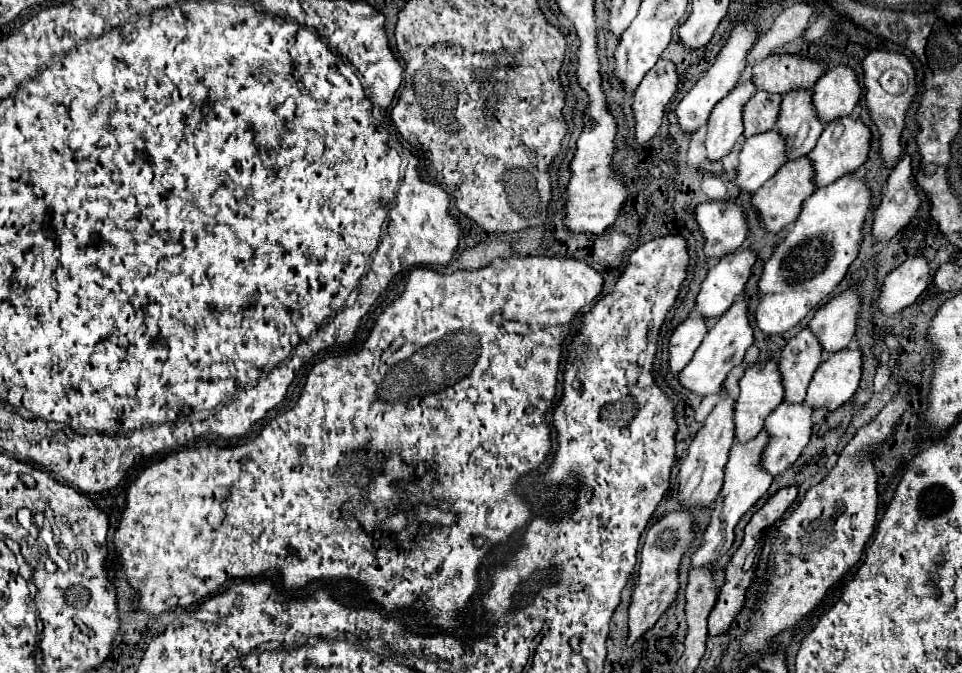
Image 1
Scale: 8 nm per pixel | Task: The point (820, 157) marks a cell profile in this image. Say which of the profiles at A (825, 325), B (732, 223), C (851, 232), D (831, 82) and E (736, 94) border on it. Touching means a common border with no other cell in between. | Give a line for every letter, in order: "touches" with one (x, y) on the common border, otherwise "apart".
A: apart
B: apart
C: touches (834, 180)
D: touches (836, 120)
E: apart

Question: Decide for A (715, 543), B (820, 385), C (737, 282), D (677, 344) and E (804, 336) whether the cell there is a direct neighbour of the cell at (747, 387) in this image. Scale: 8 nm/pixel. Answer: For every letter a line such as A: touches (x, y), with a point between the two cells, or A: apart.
A: touches (750, 440)
B: apart
C: apart
D: apart
E: touches (780, 379)

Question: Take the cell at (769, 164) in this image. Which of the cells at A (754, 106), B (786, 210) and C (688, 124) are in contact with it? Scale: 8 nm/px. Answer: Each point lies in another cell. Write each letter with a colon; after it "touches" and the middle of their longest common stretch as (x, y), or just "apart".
A: touches (759, 133)
B: touches (769, 177)
C: apart

